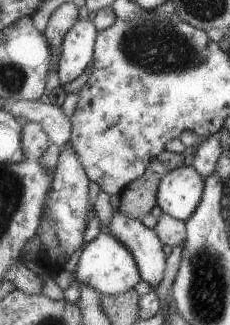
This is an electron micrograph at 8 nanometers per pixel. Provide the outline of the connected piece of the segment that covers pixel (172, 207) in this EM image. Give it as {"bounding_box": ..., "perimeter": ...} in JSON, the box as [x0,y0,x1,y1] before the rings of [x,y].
{"bounding_box":[157,164,206,223],"perimeter":[[[184,164],[167,174],[158,187],[157,201],[162,210],[185,223],[199,207],[206,179],[194,164]]]}

